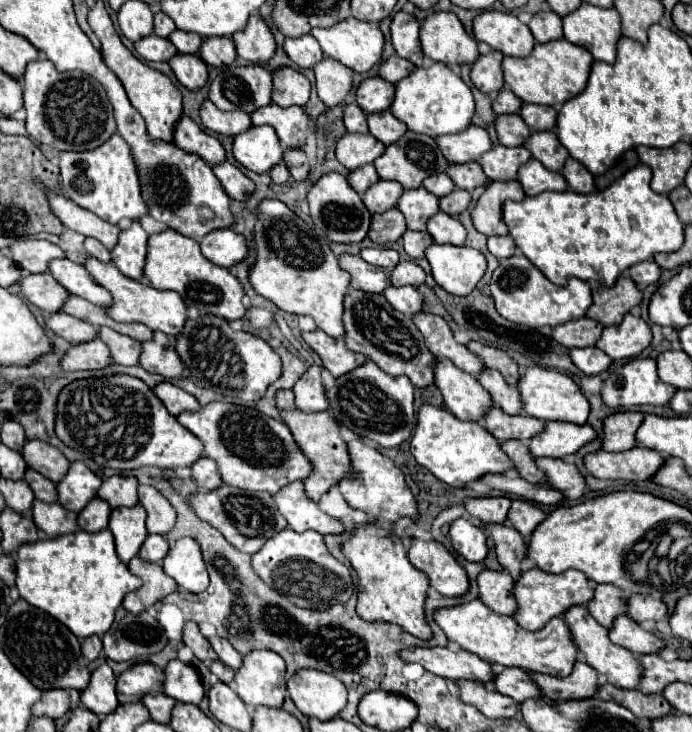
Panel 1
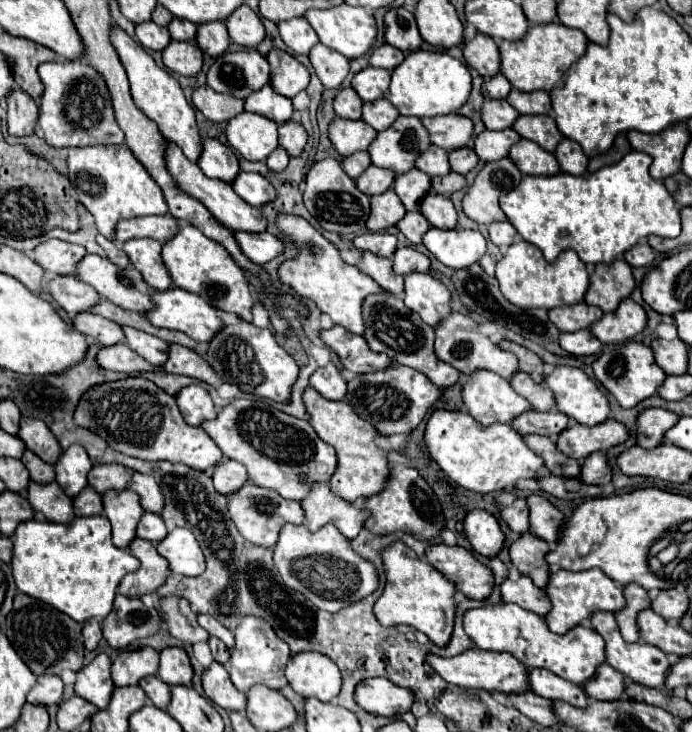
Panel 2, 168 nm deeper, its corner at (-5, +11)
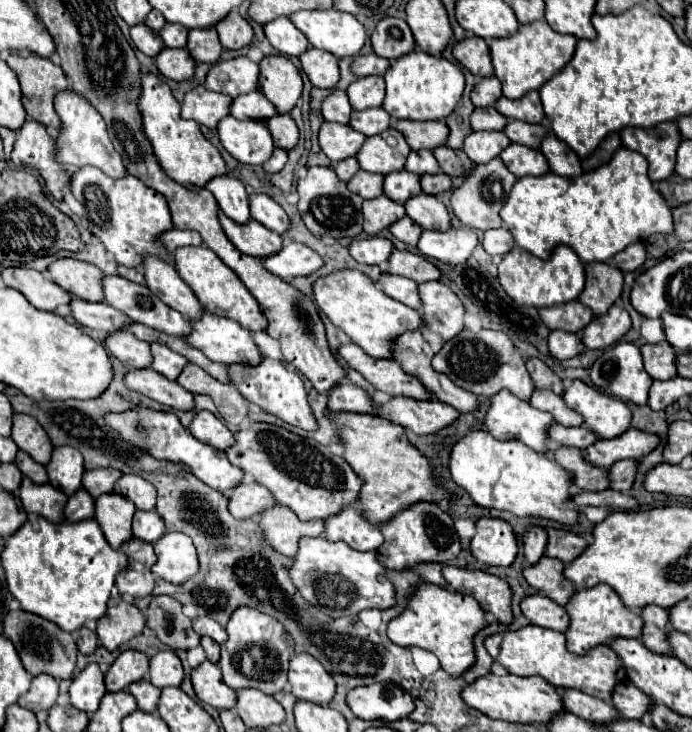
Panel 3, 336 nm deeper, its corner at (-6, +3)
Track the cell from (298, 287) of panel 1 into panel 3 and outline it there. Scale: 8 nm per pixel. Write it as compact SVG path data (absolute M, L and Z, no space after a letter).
M354 269L320 277L314 283L314 301L338 329L350 335L356 345L360 345L370 357L376 359L392 359L392 345L396 337L400 337L400 333L416 331L422 327L420 311L388 297L370 277Z

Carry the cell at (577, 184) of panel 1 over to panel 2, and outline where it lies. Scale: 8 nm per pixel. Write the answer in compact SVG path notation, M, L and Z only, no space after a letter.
M563 139L559 143L559 147L555 149L555 157L561 165L561 171L567 171L571 175L583 175L587 171L589 157L571 139Z

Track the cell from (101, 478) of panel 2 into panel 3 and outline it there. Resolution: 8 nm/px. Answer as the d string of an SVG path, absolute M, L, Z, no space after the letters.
M100 467L94 471L86 471L82 477L82 487L96 499L102 493L112 493L116 481L120 479L120 471L110 469L110 467Z

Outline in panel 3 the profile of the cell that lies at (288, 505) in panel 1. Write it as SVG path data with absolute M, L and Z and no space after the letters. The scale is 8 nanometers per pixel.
M354 507L344 509L336 517L330 517L328 521L324 521L324 525L324 539L344 541L348 547L356 551L376 551L384 543L380 529L370 525L364 513L360 513L360 509Z

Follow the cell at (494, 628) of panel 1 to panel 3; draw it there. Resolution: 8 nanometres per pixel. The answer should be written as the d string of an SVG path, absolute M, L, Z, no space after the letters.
M528 625L518 631L496 633L496 635L488 637L484 641L484 645L486 645L488 653L492 655L492 659L502 663L512 675L518 675L518 677L540 675L554 687L578 689L592 697L600 697L602 701L610 701L614 687L626 679L624 663L608 645L594 647L588 655L580 657L566 649L564 633L548 631L548 629L536 627L536 625Z

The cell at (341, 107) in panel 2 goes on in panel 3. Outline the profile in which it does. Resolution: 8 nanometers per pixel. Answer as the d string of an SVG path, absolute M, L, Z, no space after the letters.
M334 89L324 101L322 101L322 117L326 121L338 121L338 123L348 123L350 121L350 101L346 97L346 91Z

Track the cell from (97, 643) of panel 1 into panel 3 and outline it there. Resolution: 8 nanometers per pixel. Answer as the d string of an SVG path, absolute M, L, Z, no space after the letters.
M82 627L80 629L80 637L78 637L78 641L76 641L76 645L78 645L78 651L80 653L86 653L86 655L90 655L90 653L94 653L94 649L96 649L96 633L94 631L90 631L88 627Z

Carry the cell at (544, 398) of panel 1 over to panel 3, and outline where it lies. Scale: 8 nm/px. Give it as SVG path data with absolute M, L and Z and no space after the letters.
M572 381L562 397L570 409L578 411L586 419L586 425L600 439L614 439L630 427L632 411L624 401L604 395L582 381Z

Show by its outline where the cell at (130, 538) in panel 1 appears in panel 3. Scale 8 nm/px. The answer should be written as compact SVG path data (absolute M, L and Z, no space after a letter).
M106 493L96 499L96 513L94 519L98 521L106 541L114 547L120 549L128 537L132 537L132 517L134 517L136 507L128 497L120 493Z

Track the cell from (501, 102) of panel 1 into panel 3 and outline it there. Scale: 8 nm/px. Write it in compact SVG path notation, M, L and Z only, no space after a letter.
M484 77L484 79L480 79L476 83L472 95L470 95L474 107L494 105L500 97L502 97L502 89L500 89L500 81L496 77Z

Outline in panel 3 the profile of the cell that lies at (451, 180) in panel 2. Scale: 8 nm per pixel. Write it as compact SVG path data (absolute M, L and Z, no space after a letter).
M434 173L434 175L422 175L420 177L420 187L424 193L430 193L430 195L440 195L444 191L448 191L452 187L452 181L446 173Z

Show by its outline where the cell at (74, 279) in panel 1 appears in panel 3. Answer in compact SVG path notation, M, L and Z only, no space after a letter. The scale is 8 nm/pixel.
M106 275L104 281L102 281L102 287L104 287L104 295L106 295L106 301L120 309L122 313L126 313L132 321L136 323L142 323L146 327L152 327L156 331L162 331L162 333L168 333L168 335L178 335L178 337L184 337L184 333L188 333L188 319L184 319L178 311L174 311L172 307L168 307L164 301L160 301L148 287L144 285L138 285L138 283L132 283L120 275Z

